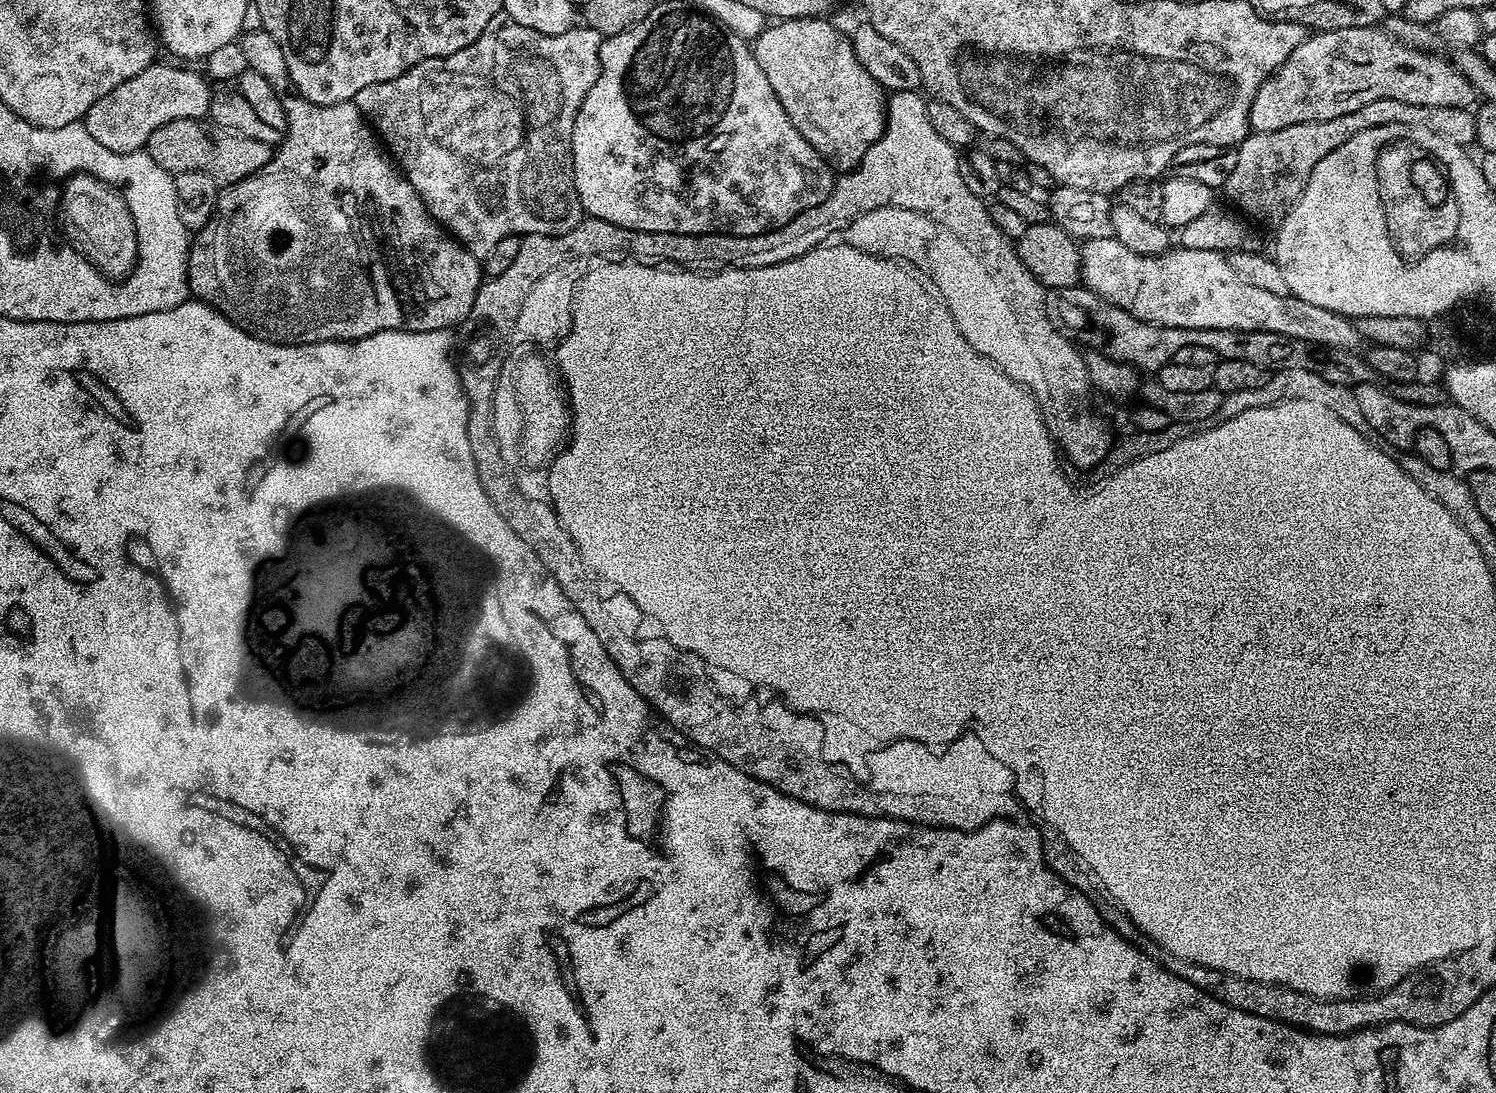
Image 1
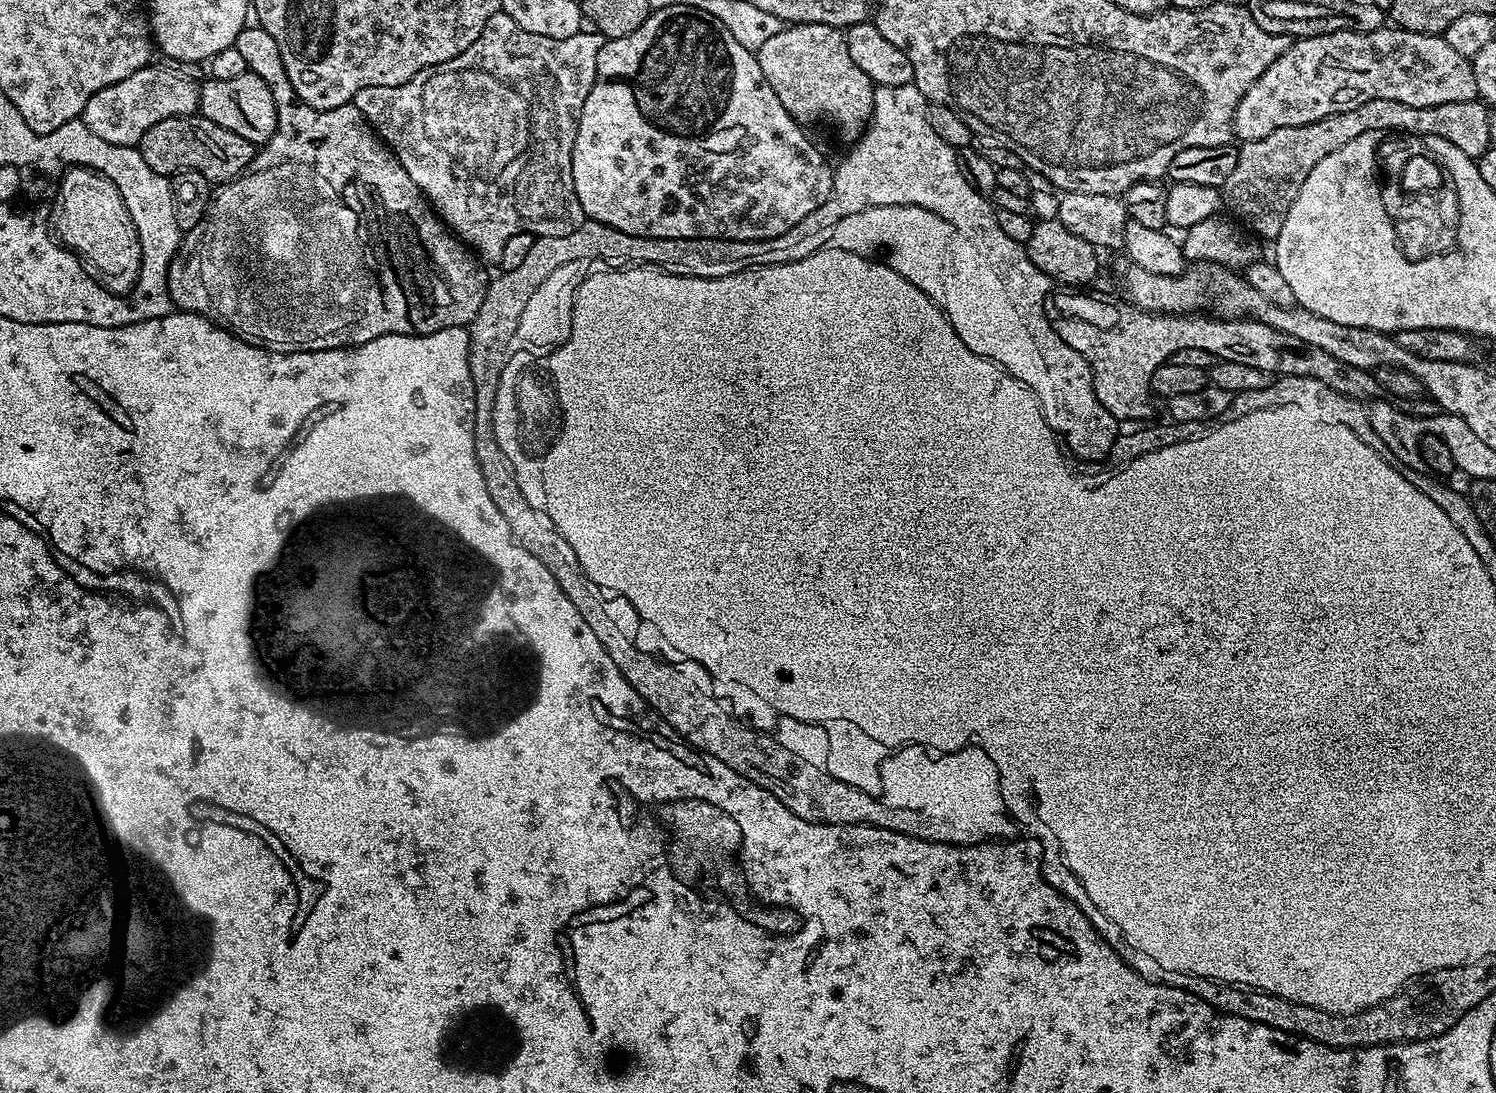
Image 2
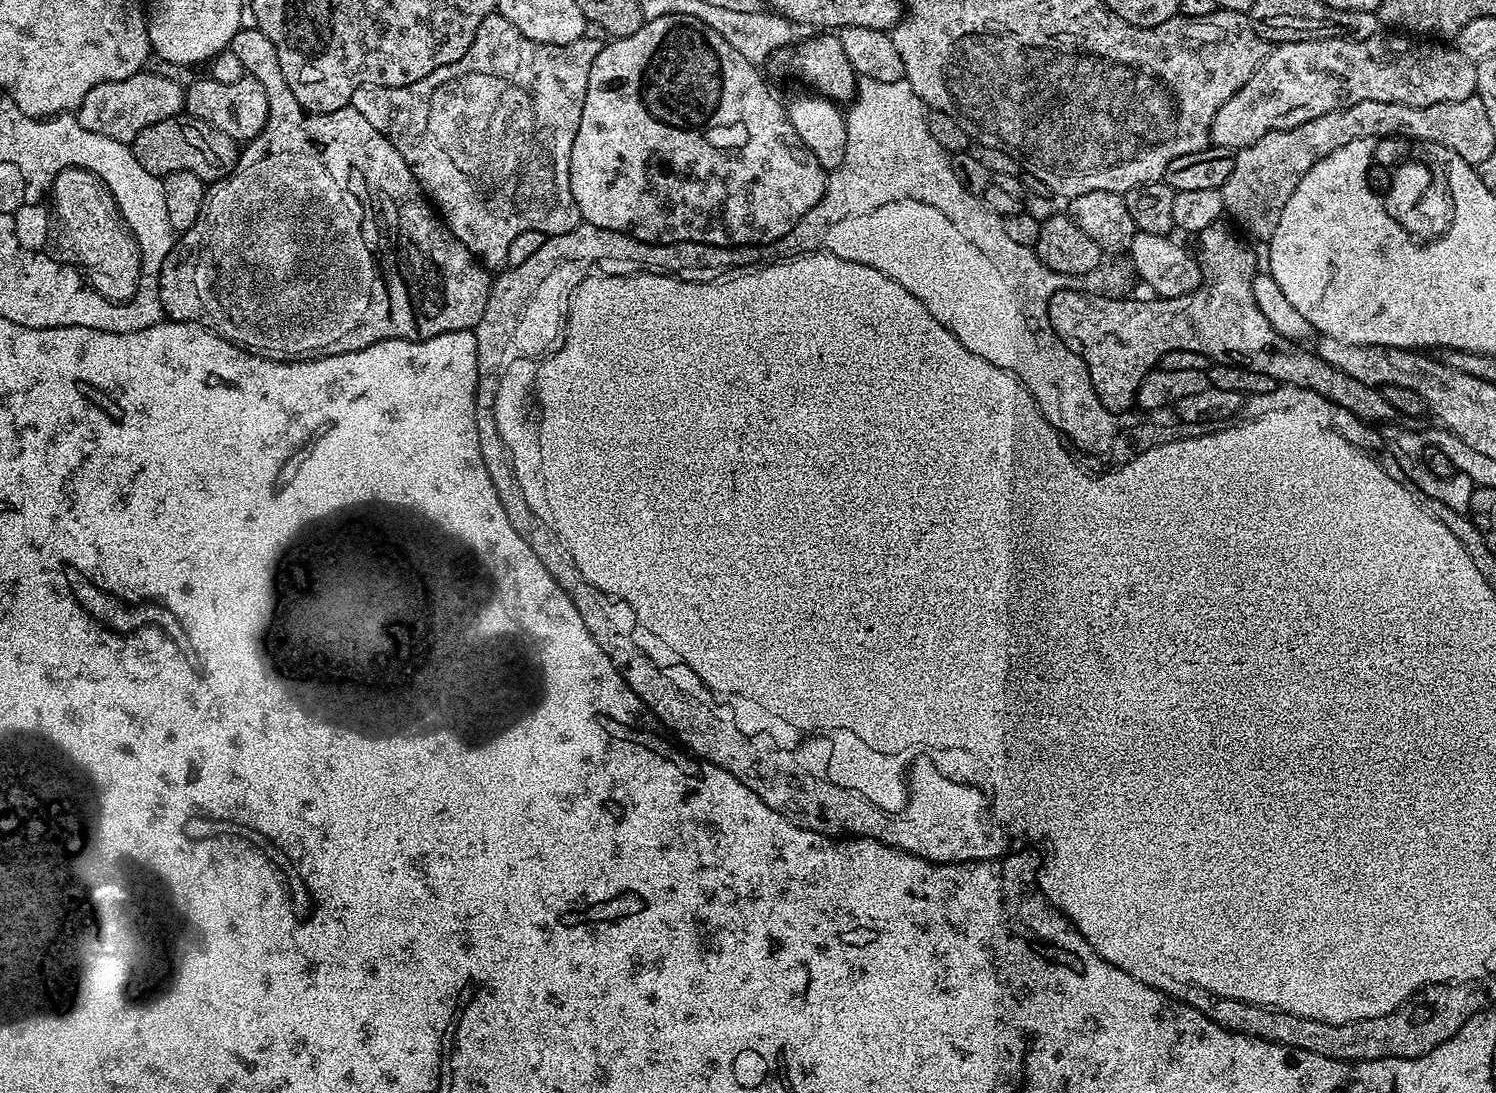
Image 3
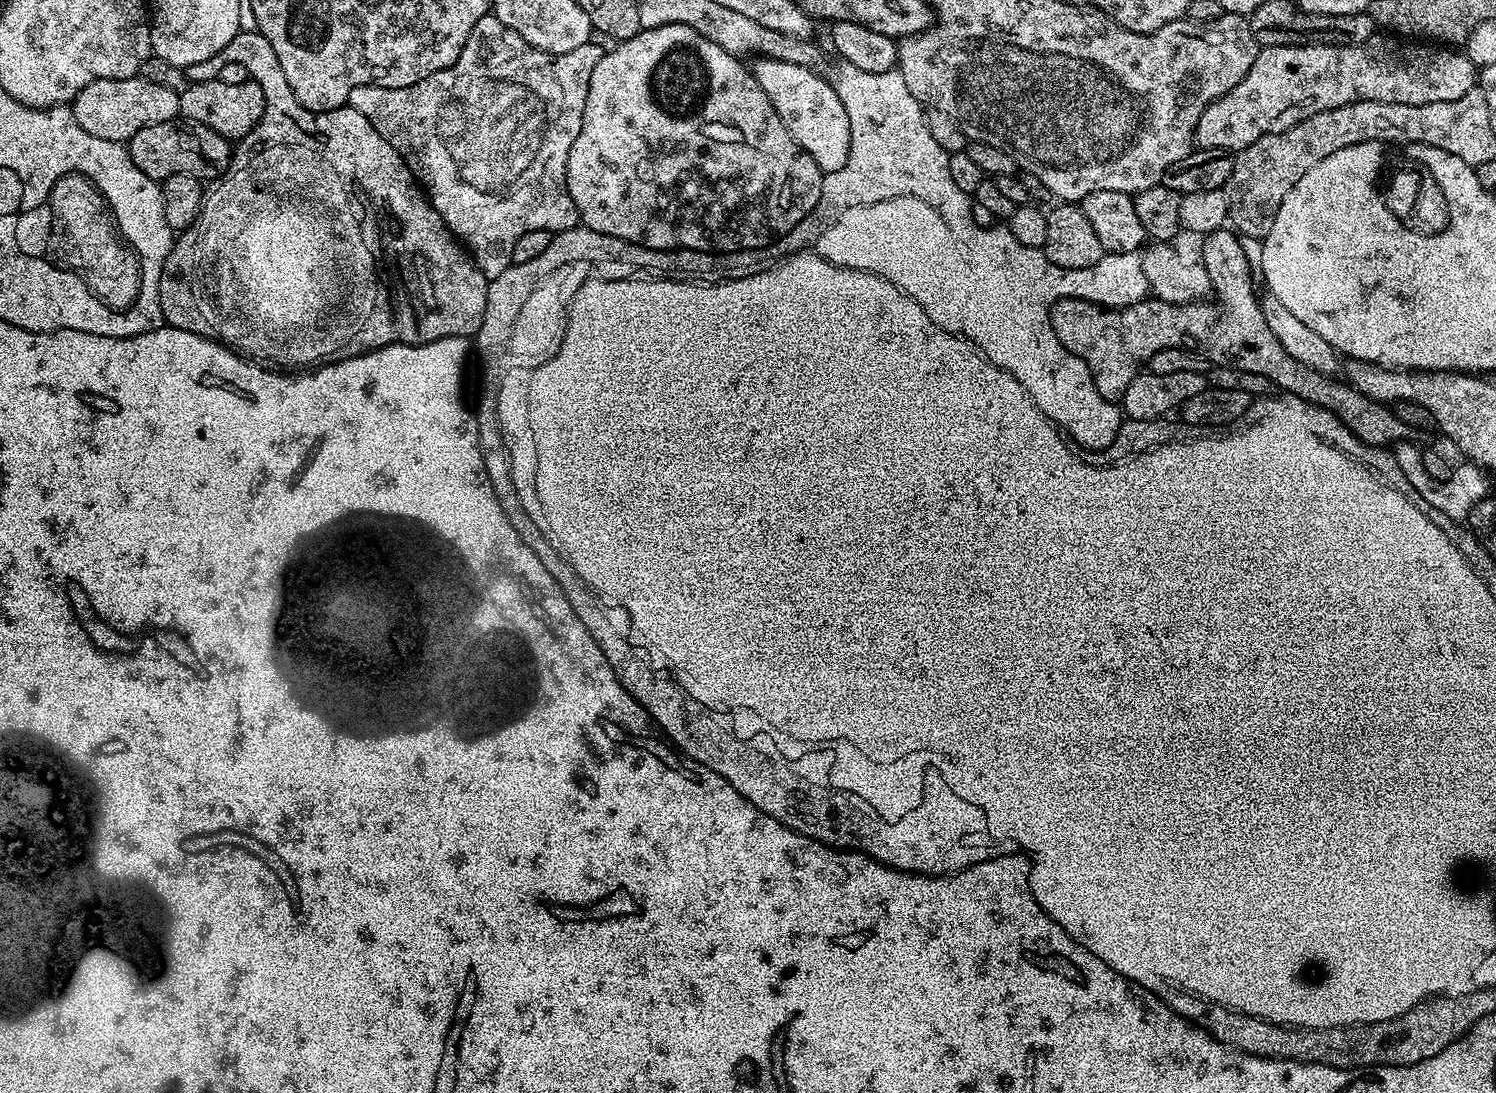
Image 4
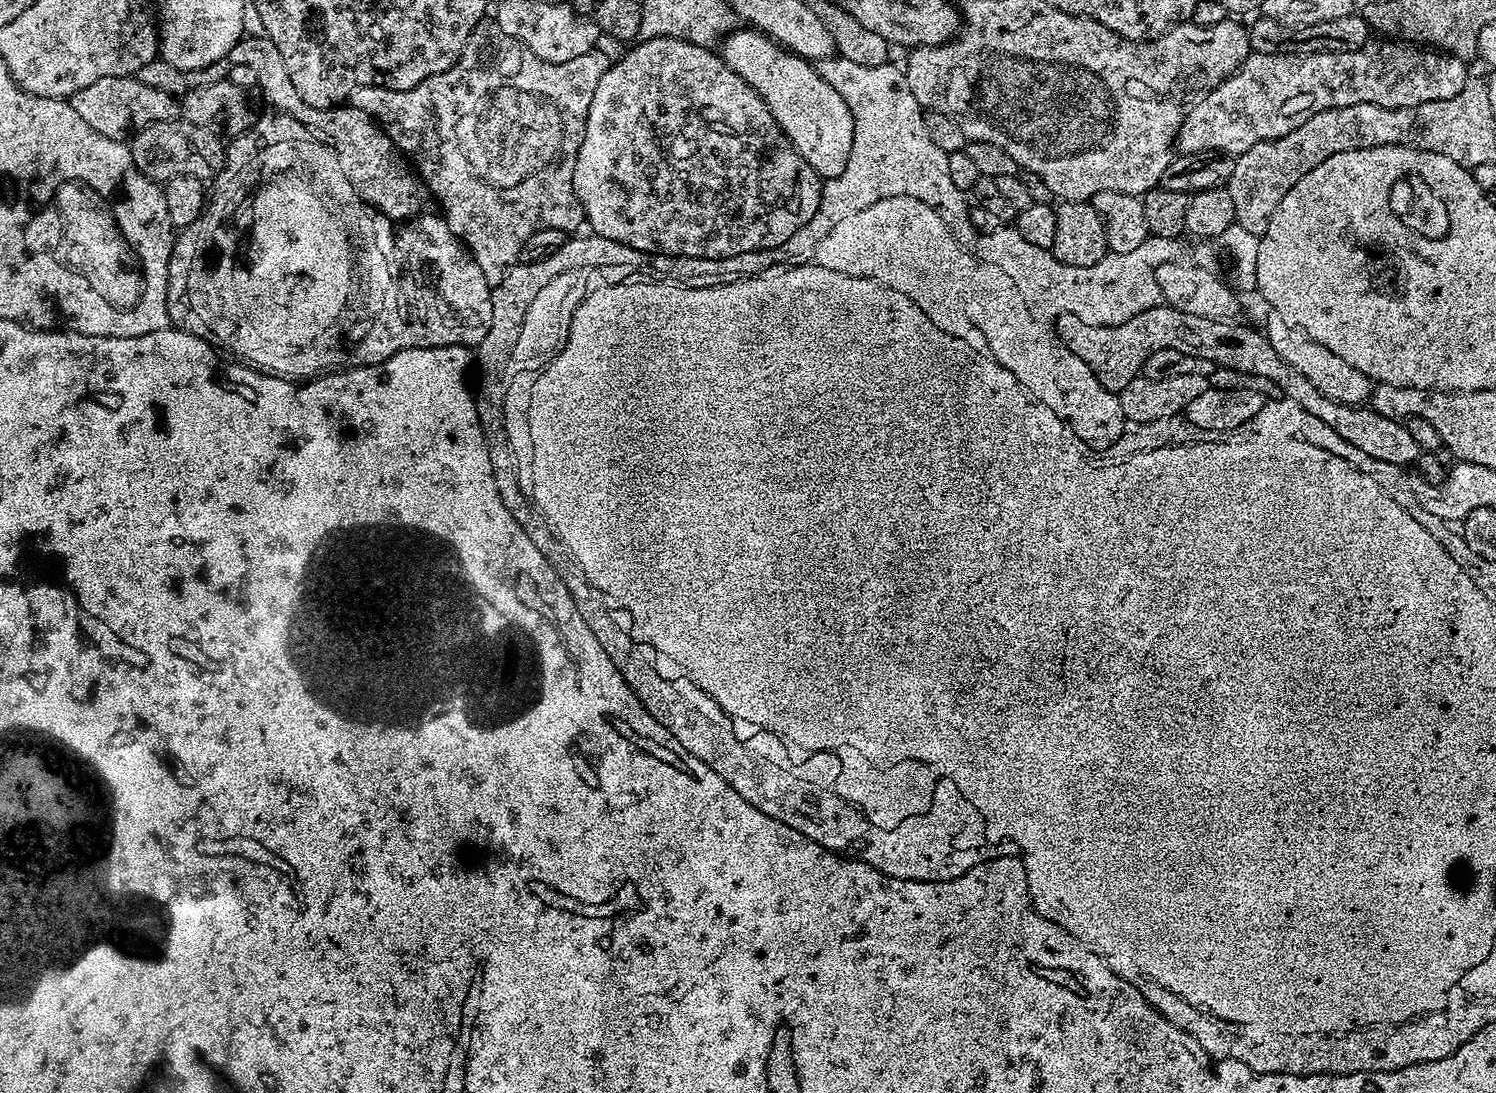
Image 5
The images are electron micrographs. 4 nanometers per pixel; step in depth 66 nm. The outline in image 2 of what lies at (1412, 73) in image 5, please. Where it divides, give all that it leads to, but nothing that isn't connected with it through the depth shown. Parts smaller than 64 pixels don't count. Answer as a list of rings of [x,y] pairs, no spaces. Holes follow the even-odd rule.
[[[1385,26],[1373,32],[1324,32],[1321,36],[1308,36],[1305,40],[1289,43],[1288,49],[1279,56],[1242,94],[1232,119],[1232,130],[1237,141],[1266,138],[1274,130],[1286,126],[1306,126],[1318,122],[1330,114],[1342,114],[1370,102],[1374,98],[1390,98],[1390,102],[1406,102],[1406,106],[1442,106],[1442,102],[1470,102],[1477,99],[1472,61],[1457,54],[1444,41],[1443,35],[1427,36],[1408,32],[1404,28]]]

